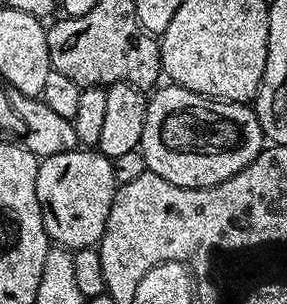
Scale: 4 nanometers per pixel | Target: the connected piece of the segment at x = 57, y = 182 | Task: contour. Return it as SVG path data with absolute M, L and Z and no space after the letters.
M77 148L39 159L36 191L42 224L49 239L73 252L95 247L106 228L117 185L112 159L100 153L99 149Z

